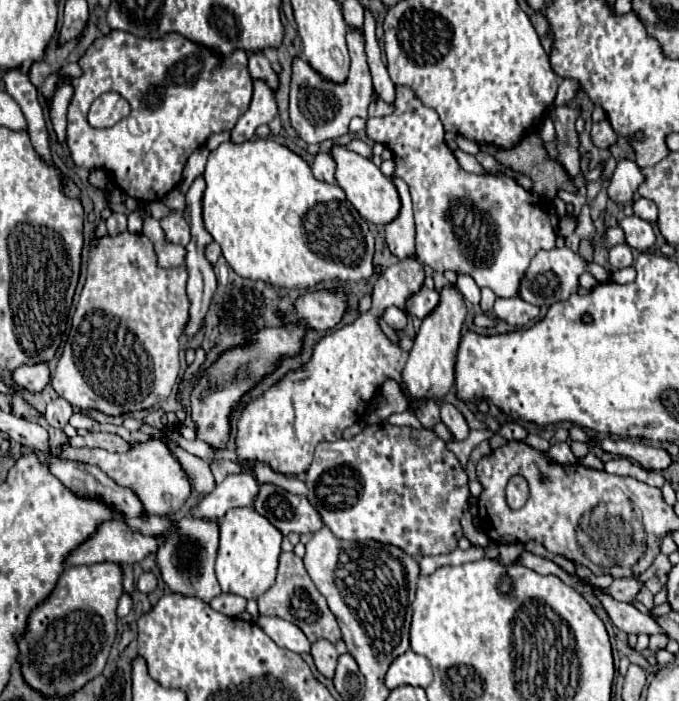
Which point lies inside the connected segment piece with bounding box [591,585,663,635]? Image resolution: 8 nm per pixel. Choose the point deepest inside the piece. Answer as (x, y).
(627, 617)

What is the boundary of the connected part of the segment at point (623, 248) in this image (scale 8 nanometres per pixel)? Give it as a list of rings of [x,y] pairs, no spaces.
[[[621,243],[621,245],[615,245],[609,249],[609,263],[613,269],[623,269],[623,267],[629,267],[633,265],[633,257],[631,257],[631,247]]]

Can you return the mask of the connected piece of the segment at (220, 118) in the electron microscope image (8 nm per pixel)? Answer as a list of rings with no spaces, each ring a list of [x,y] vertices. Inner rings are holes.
[[[111,31],[87,49],[79,65],[83,69],[83,77],[71,79],[75,95],[67,111],[67,147],[71,149],[71,157],[79,167],[105,169],[119,189],[143,203],[159,201],[175,189],[189,155],[203,147],[213,133],[231,131],[231,127],[235,127],[235,119],[247,111],[253,95],[253,79],[247,69],[245,51],[235,51],[235,55],[223,59],[223,55],[215,55],[215,51],[207,51],[207,47],[199,47],[199,43],[183,39],[183,35],[139,39],[125,31]],[[109,91],[125,97],[131,105],[131,113],[109,129],[91,129],[87,123],[89,107],[99,95]]]

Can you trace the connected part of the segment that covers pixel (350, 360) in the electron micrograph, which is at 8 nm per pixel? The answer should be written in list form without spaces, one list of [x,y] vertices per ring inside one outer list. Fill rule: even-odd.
[[[401,259],[381,273],[373,287],[373,307],[367,313],[363,313],[353,325],[325,335],[315,347],[307,371],[297,371],[285,377],[263,397],[243,409],[237,431],[239,459],[269,463],[283,475],[305,473],[311,465],[317,443],[337,441],[347,427],[357,423],[387,377],[401,381],[407,353],[383,335],[377,319],[391,305],[405,311],[405,299],[421,289],[423,279],[425,273],[417,259]]]

